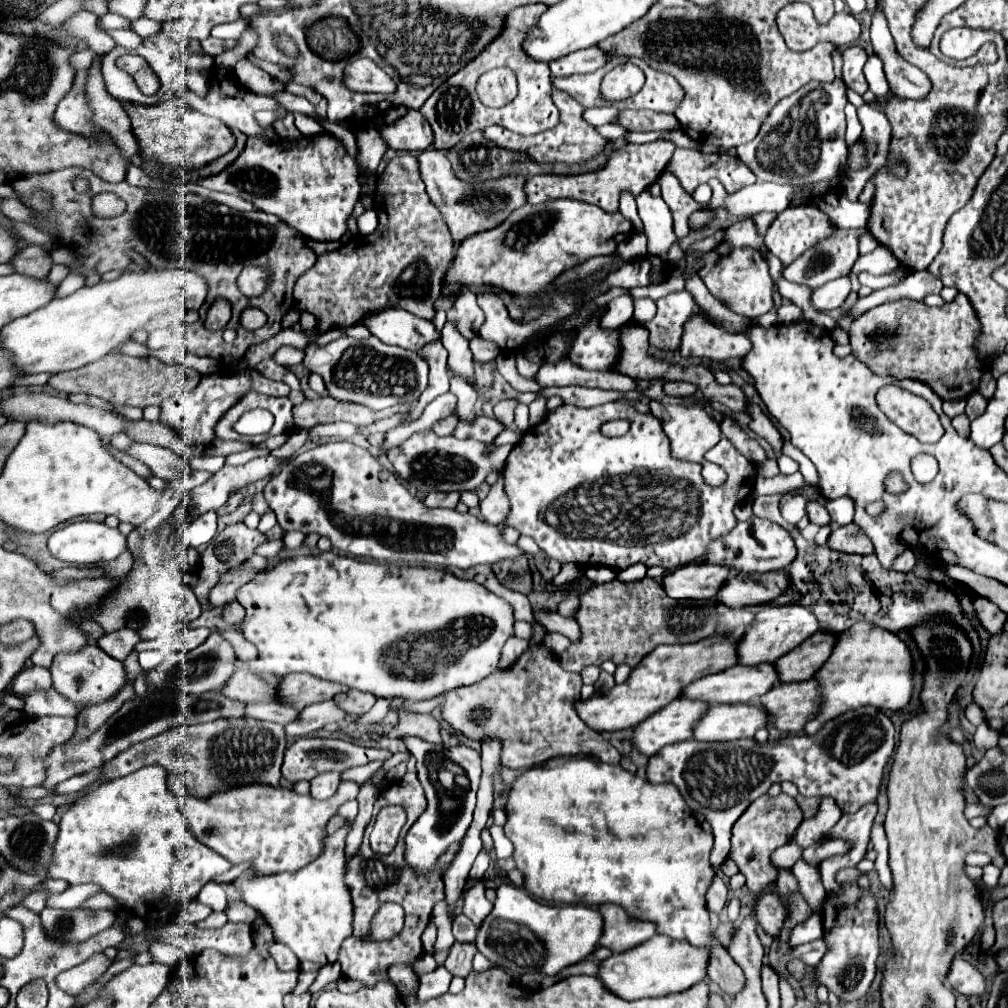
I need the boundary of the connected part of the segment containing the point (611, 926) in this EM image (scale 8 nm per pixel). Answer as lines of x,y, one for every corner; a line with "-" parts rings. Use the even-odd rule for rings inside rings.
602,904
598,908
604,916
604,934
600,946
610,948
614,954
626,952
656,934
656,924
648,920
636,920
622,906
616,904

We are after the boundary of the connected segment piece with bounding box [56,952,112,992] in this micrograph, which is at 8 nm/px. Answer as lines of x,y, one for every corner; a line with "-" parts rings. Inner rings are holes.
98,952
98,954
90,956
86,962
82,962
80,966
60,972
56,976
56,986
64,992
82,992
88,984
98,980
110,964
112,964
112,960
106,958
104,952

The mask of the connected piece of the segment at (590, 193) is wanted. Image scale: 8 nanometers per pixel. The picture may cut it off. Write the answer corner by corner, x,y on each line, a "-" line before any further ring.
660,138
660,140
654,140
654,142
646,142
646,144
614,148
612,154
608,156
606,164
596,172
586,172
586,174
576,174
576,176
556,176
556,174
532,176
526,182
528,202
530,204
542,204
546,200
556,200
556,198
576,198
576,200
586,200
590,204
598,204
606,212
616,212
620,190
628,188
634,196
638,192
646,190
652,182
658,180
658,176
662,174
662,170
670,162
674,150
676,150
674,142

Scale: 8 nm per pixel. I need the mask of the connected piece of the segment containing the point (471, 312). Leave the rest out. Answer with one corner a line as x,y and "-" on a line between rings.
470,288
460,290
454,312
448,312
448,318
458,324
458,330
466,338
472,338
478,334
478,328
482,326
482,310
478,308
474,300
474,292

